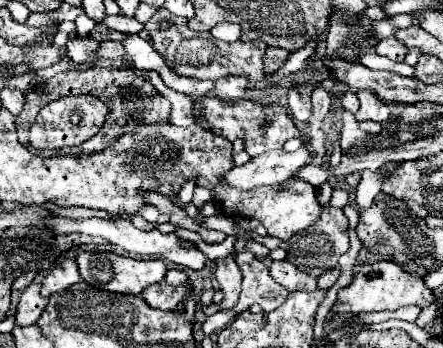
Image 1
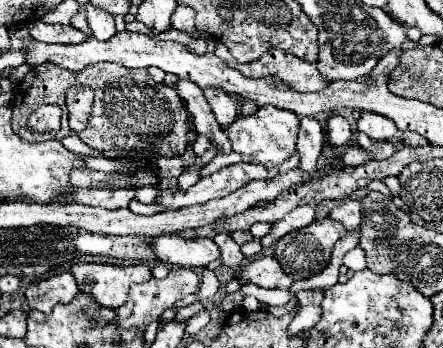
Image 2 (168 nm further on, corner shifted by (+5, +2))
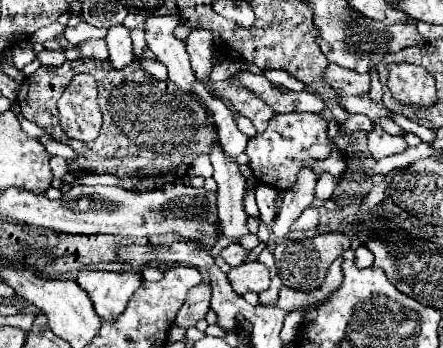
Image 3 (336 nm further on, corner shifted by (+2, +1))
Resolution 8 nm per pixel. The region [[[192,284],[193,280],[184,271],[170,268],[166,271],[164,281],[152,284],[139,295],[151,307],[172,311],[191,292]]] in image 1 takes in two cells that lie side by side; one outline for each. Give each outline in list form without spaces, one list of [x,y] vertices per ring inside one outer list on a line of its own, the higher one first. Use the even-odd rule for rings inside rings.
[[[176,268],[167,269],[164,281],[170,286],[178,287],[193,287],[193,280],[187,276],[184,271],[178,270]]]
[[[165,281],[152,284],[139,295],[151,307],[158,310],[174,310],[176,305],[191,292],[191,287],[174,287],[167,284]]]

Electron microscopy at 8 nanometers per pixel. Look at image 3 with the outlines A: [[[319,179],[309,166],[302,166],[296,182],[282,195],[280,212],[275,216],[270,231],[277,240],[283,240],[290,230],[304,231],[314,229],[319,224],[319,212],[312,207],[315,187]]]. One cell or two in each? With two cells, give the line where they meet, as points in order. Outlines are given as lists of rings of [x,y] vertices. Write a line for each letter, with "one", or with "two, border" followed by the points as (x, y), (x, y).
A: two, border (310, 206), (291, 223), (290, 229)

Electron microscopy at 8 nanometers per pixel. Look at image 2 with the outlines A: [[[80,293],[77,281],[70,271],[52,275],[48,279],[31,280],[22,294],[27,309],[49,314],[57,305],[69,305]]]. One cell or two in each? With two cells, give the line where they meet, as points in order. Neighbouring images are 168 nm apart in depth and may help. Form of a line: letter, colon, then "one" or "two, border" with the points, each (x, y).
A: one

